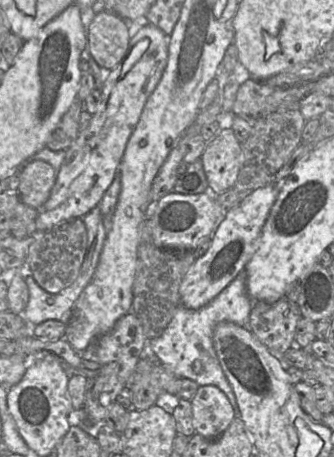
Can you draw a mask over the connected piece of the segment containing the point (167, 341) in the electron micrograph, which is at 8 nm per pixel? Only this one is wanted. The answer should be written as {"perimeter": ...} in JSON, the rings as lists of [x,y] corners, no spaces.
{"perimeter":[[[243,270],[214,300],[198,310],[178,306],[175,314],[157,338],[148,340],[149,350],[179,378],[187,378],[198,386],[214,385],[219,388],[229,399],[235,417],[240,418],[241,413],[234,392],[218,361],[213,346],[213,331],[217,324],[234,322],[240,326],[248,327],[253,300],[247,288],[247,272]]]}

